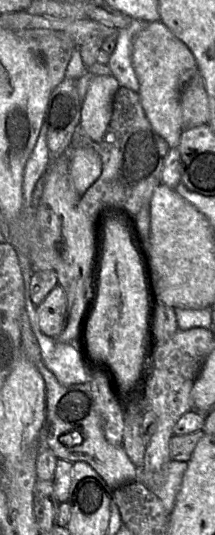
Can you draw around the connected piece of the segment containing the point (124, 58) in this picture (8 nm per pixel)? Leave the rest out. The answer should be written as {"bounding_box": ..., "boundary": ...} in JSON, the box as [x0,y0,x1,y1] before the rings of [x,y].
{"bounding_box":[108,18,152,93],"boundary":[[[134,18],[129,26],[118,29],[116,47],[110,54],[108,63],[119,86],[127,87],[137,93],[140,85],[132,63],[134,36],[145,28],[148,22],[152,21]]]}

